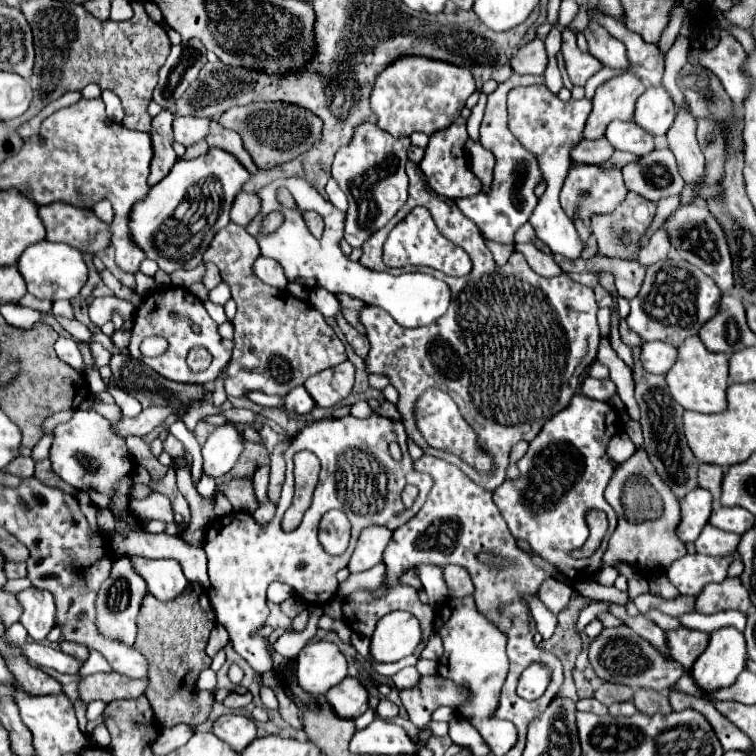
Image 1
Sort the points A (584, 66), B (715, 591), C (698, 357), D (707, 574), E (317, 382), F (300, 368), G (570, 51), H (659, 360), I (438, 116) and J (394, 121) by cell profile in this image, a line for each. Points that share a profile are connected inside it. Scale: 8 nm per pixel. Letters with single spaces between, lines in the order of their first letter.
A G
B
C
D
E
F
H
I J

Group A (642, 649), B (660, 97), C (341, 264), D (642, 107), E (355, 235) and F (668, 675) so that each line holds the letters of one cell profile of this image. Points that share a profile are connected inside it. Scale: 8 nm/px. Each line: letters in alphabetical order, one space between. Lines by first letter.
A F
B D
C
E

